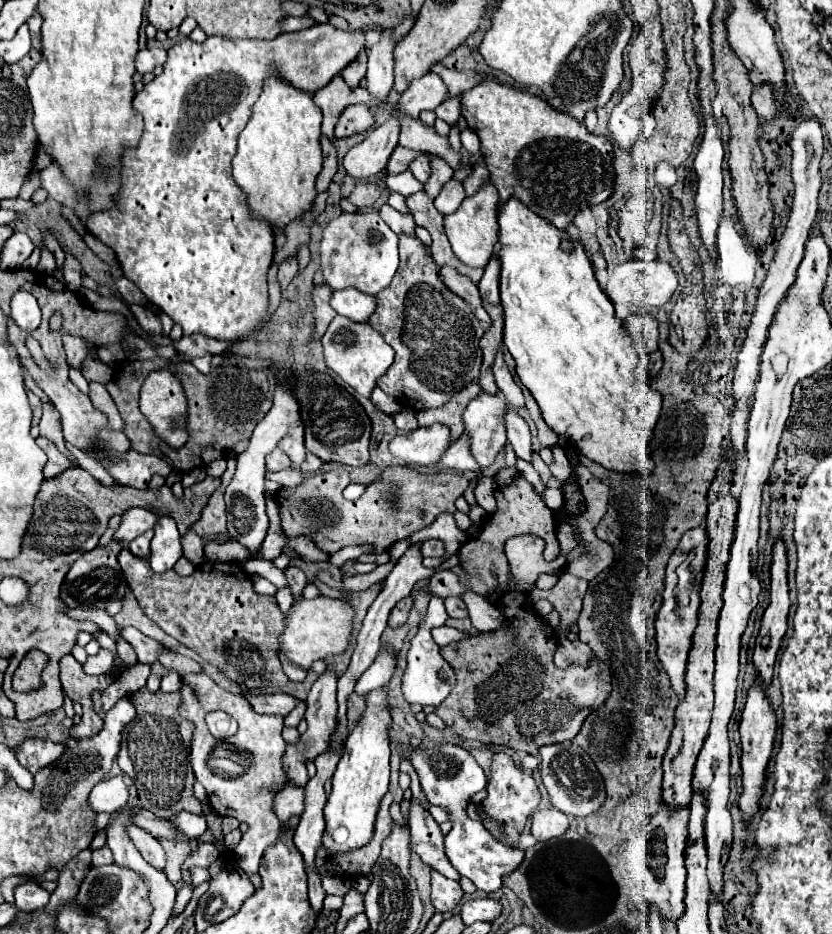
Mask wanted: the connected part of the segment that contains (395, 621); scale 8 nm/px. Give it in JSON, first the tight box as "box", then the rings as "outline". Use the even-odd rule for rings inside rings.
{"box":[388,595,414,627],"outline":[[[408,595],[405,597],[394,607],[394,611],[390,613],[390,621],[388,621],[388,625],[392,625],[392,627],[396,627],[396,625],[402,625],[402,623],[406,623],[406,619],[410,613],[410,609],[414,607],[414,599],[412,599],[412,595]]]}

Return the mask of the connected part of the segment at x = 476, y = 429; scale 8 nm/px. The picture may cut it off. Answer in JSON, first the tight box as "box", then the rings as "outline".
{"box":[462,393,506,469],"outline":[[[480,393],[472,399],[462,415],[464,429],[470,439],[470,453],[480,469],[490,467],[498,451],[506,445],[506,429],[500,419],[506,401],[496,395]]]}

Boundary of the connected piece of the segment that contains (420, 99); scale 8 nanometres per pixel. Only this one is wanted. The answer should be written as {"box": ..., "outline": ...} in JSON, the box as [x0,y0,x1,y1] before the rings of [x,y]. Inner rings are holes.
{"box":[396,73,446,119],"outline":[[[428,73],[422,79],[414,79],[414,83],[400,95],[396,101],[396,111],[402,115],[410,115],[418,119],[420,111],[436,109],[446,97],[446,85],[436,73]]]}

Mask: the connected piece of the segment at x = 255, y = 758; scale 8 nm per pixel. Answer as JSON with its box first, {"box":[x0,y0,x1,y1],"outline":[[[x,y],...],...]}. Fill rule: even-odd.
{"box":[178,673,286,875],"outline":[[[178,673],[180,675],[180,715],[194,723],[192,735],[192,769],[196,781],[200,781],[210,797],[216,813],[226,817],[236,817],[238,821],[246,821],[248,830],[236,847],[236,863],[240,869],[250,875],[258,873],[258,861],[266,847],[276,843],[276,835],[280,829],[280,819],[274,813],[274,797],[284,789],[286,771],[282,767],[282,755],[286,751],[286,743],[282,739],[282,717],[278,715],[260,715],[242,695],[232,695],[218,687],[206,673]],[[210,711],[226,711],[238,721],[238,731],[234,737],[216,739],[206,727],[206,713]]]}

